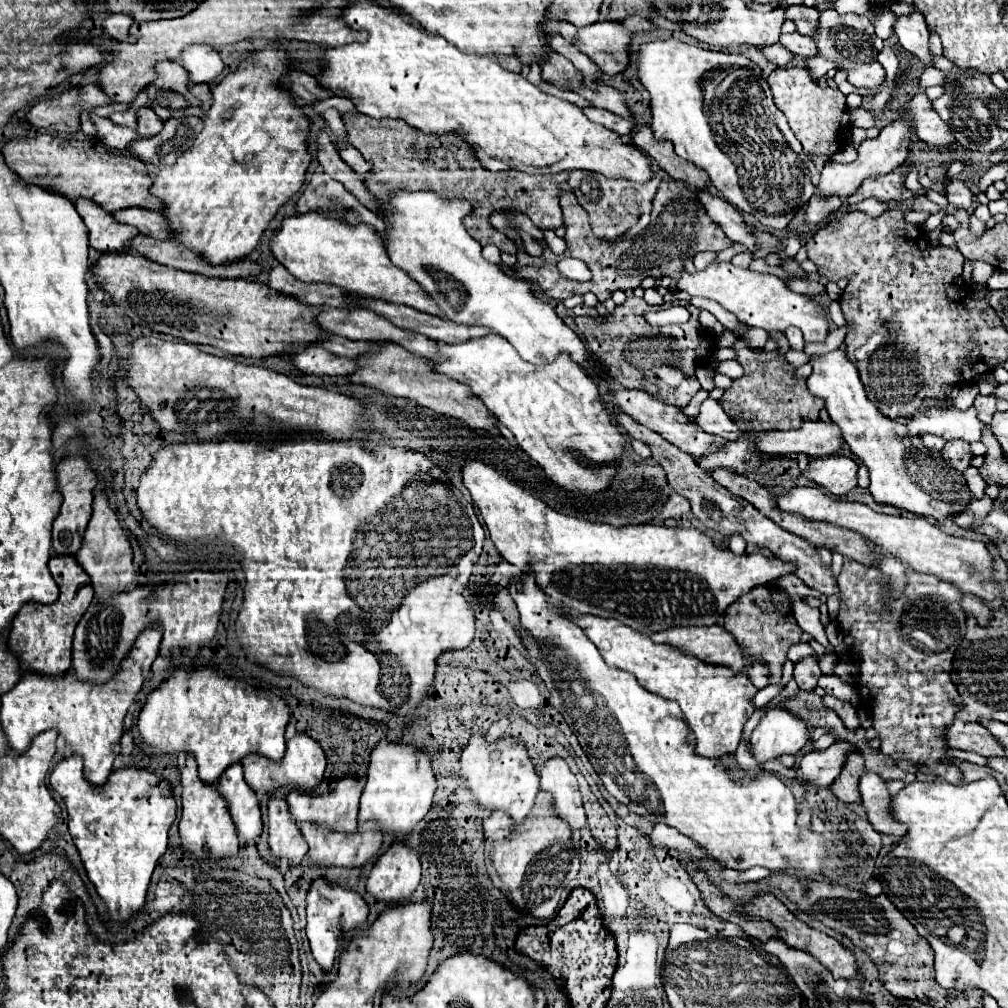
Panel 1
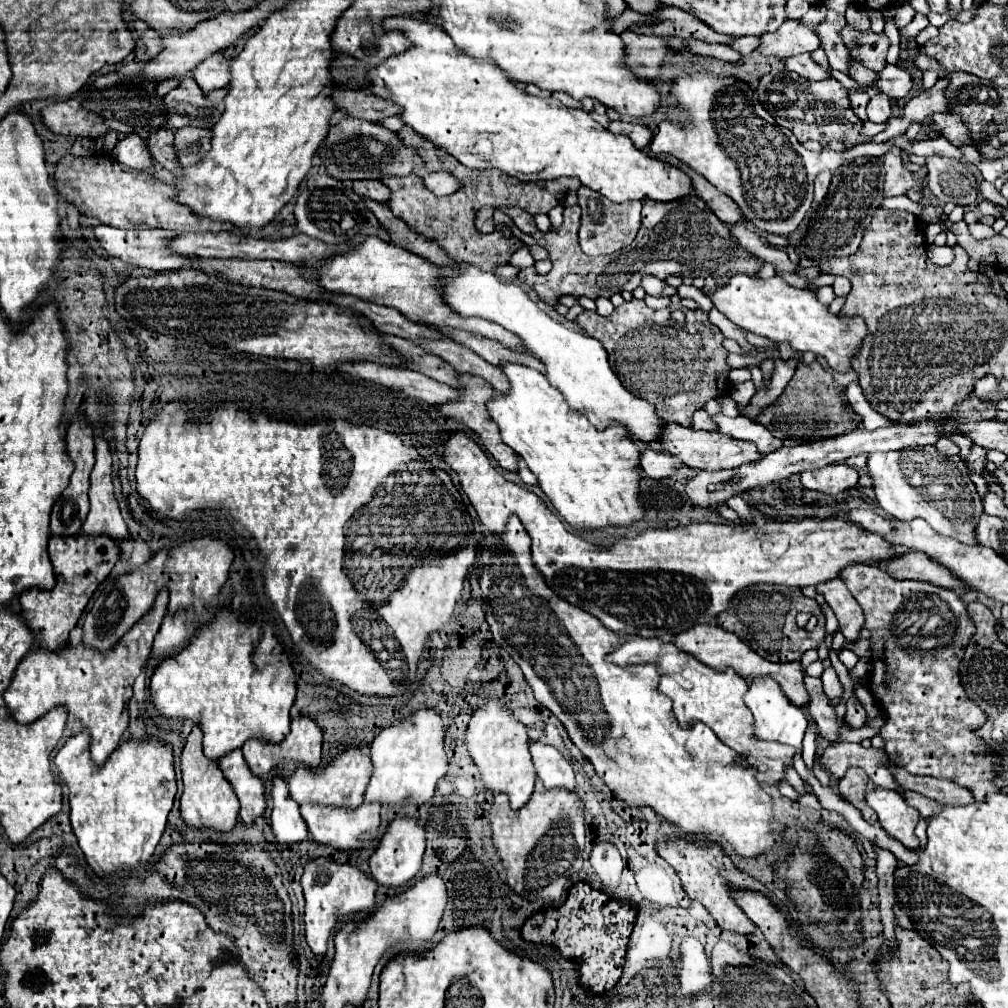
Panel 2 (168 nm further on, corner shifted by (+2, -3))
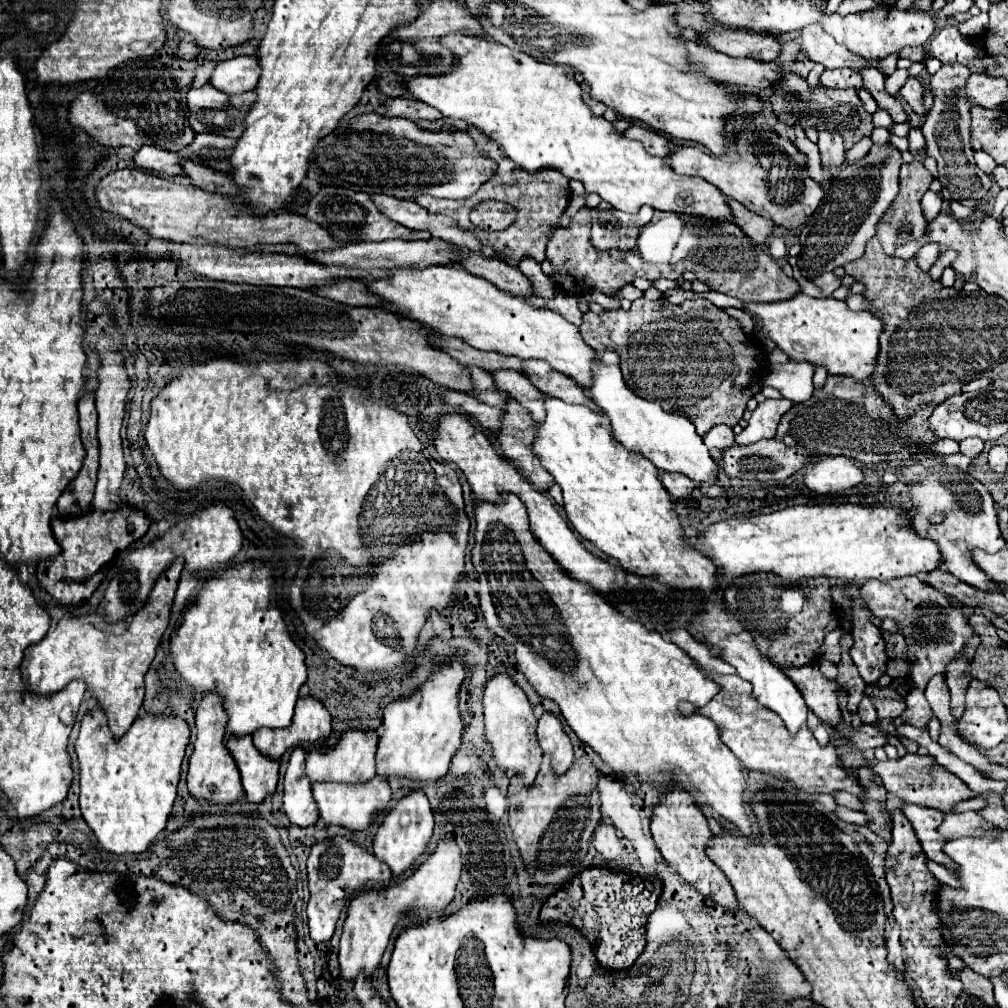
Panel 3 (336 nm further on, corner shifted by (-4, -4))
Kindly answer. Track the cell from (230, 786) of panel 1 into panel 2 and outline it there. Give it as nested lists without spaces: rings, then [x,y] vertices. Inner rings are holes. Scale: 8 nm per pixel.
[[[236,749],[236,753],[226,753],[222,761],[218,761],[218,767],[222,769],[224,777],[232,783],[238,799],[240,799],[240,817],[246,825],[254,823],[256,817],[260,817],[266,809],[266,795],[264,795],[264,783],[262,779],[254,777],[250,773],[250,767],[246,765],[242,751]]]

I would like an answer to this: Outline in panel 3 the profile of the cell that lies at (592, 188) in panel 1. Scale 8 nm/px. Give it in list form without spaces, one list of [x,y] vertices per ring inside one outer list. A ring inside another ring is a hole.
[[[612,206],[592,208],[592,246],[596,250],[632,250],[642,226],[652,218],[654,210],[642,206],[638,214],[626,214]]]

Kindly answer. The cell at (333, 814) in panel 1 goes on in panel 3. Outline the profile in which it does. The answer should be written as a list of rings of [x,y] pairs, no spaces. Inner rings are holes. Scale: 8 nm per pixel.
[[[350,730],[340,738],[340,742],[332,750],[326,750],[326,746],[322,746],[320,750],[312,750],[306,756],[306,778],[310,780],[310,784],[316,784],[316,782],[366,784],[376,776],[376,764],[374,764],[376,744],[378,744],[376,732]]]

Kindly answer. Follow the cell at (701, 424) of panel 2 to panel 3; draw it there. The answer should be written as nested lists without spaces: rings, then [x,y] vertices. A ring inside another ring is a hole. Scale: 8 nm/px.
[[[718,424],[718,426],[714,426],[708,434],[704,434],[704,444],[706,444],[710,450],[712,450],[712,448],[724,450],[724,448],[728,448],[728,446],[734,444],[734,432],[732,432],[730,426]]]

